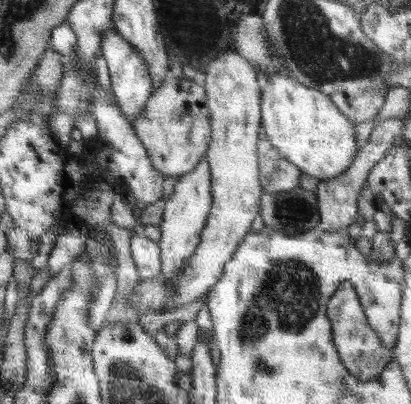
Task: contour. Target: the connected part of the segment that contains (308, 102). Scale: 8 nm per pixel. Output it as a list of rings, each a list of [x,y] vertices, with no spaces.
[[[278,73],[267,77],[260,98],[267,139],[288,162],[322,181],[340,176],[353,164],[356,156],[354,126],[327,94],[298,82],[289,73]]]

